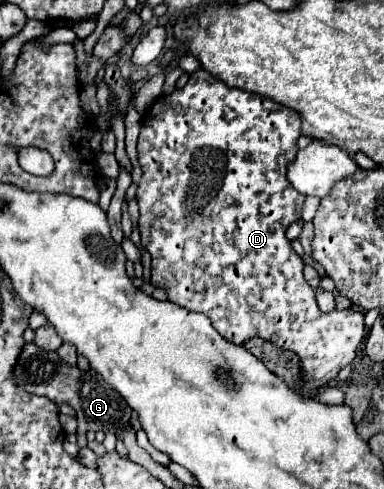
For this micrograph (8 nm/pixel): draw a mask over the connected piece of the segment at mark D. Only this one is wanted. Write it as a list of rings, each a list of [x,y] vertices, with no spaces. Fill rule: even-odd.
[[[200,69],[194,71],[188,79],[188,83],[182,89],[176,89],[170,95],[162,95],[160,99],[156,99],[156,103],[146,111],[144,119],[142,119],[142,131],[138,137],[138,163],[142,167],[142,181],[138,185],[136,191],[136,201],[140,207],[140,239],[142,239],[142,247],[146,247],[146,251],[152,257],[152,277],[150,283],[166,289],[168,291],[168,299],[180,307],[186,307],[188,311],[198,311],[204,313],[214,329],[230,343],[242,345],[246,339],[250,337],[262,337],[270,343],[274,343],[276,347],[282,349],[290,349],[294,351],[300,361],[302,361],[302,377],[306,381],[306,385],[310,389],[314,389],[314,393],[320,387],[326,387],[330,379],[334,379],[338,375],[338,371],[344,365],[350,365],[356,357],[356,349],[362,343],[364,335],[366,335],[366,325],[364,325],[364,315],[360,311],[348,309],[348,311],[332,311],[332,313],[322,313],[318,309],[316,303],[316,291],[308,285],[308,281],[304,279],[304,261],[300,255],[296,255],[296,251],[292,249],[290,241],[286,239],[286,229],[298,221],[302,217],[302,203],[306,199],[306,195],[302,195],[300,191],[296,191],[290,181],[288,181],[288,167],[294,163],[296,153],[298,153],[298,137],[302,135],[302,119],[294,109],[288,109],[268,97],[260,97],[256,93],[248,93],[242,89],[234,89],[228,87],[226,83],[222,83],[220,79],[212,77],[208,71]],[[186,239],[198,239],[204,245],[204,255],[194,263],[188,265],[182,261],[182,245]]]

